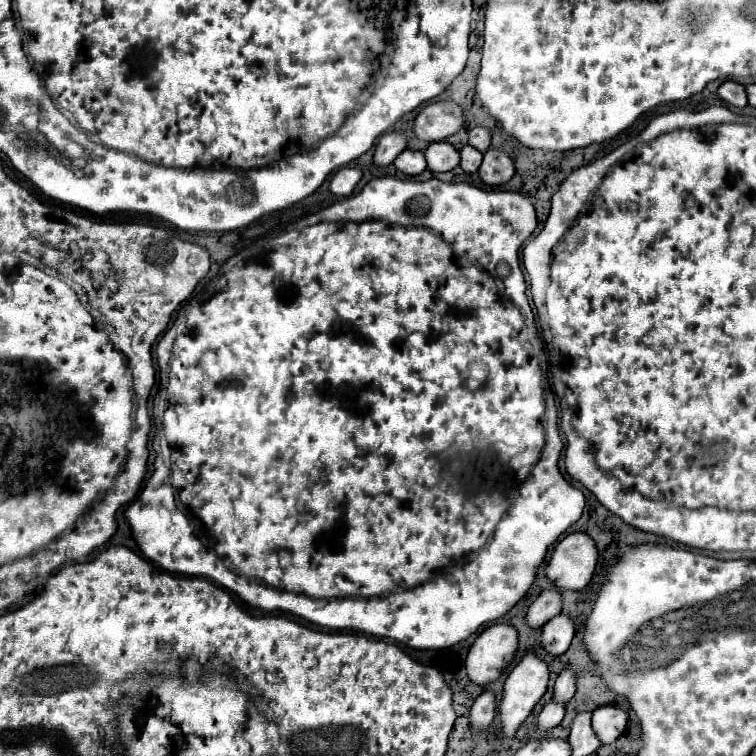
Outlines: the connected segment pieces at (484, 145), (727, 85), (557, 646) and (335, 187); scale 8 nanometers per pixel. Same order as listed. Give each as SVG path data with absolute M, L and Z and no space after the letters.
M478 126L478 128L472 128L470 130L470 138L468 138L468 144L472 144L476 150L480 150L482 154L490 148L490 130L484 128L484 126Z
M726 80L726 82L720 84L718 96L720 96L724 102L728 102L730 106L736 106L736 108L744 108L744 106L748 104L744 86L738 84L738 82L732 82L732 80Z
M556 614L542 626L542 646L546 652L560 656L574 638L574 624L568 614Z
M342 168L332 176L330 192L336 196L350 196L360 178L362 178L362 172L358 168Z

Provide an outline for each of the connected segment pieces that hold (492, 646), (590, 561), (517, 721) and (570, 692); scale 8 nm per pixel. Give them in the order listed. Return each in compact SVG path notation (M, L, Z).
M512 624L488 626L470 646L466 656L466 672L472 682L486 686L512 662L518 648L518 632Z
M572 532L554 548L546 576L560 590L582 590L592 580L596 562L596 542L586 532Z
M526 652L526 656L516 664L504 682L504 694L500 702L500 720L506 736L512 736L516 728L528 718L534 704L544 696L548 686L548 664L536 656L536 652Z
M566 668L560 672L554 684L554 698L560 702L568 702L576 692L576 674L572 668Z

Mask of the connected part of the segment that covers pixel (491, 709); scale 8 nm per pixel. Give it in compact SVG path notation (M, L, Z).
M486 688L472 704L472 710L470 710L470 724L472 724L472 728L474 730L486 728L496 716L496 706L498 706L496 694L490 688Z

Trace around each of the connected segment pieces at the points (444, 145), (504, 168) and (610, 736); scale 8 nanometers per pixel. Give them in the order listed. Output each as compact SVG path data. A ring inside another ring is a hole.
M432 142L424 154L428 168L434 172L446 172L460 164L460 154L450 142Z
M490 148L484 154L484 160L482 160L478 174L480 174L484 184L500 186L500 184L508 182L514 176L514 172L516 172L516 168L514 168L512 158L498 148Z
M600 706L592 714L592 726L602 740L602 744L614 742L624 730L628 722L628 712L620 706Z

